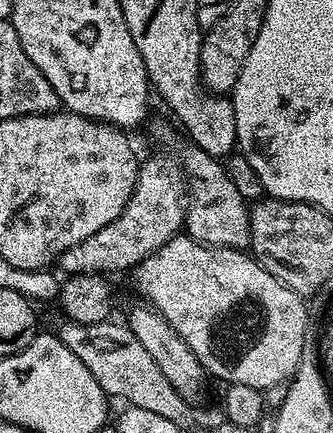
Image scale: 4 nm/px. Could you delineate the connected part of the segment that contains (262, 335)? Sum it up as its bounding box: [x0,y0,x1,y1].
[133,233,311,391]

